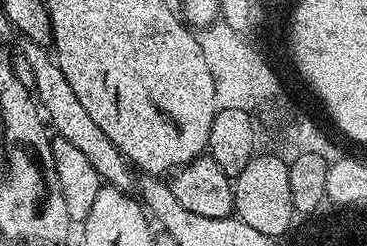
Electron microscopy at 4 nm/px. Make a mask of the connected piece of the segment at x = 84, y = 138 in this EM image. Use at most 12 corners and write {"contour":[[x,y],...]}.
{"contour":[[23,41],[53,133],[105,185],[133,191],[135,171],[80,104],[51,51]]}

